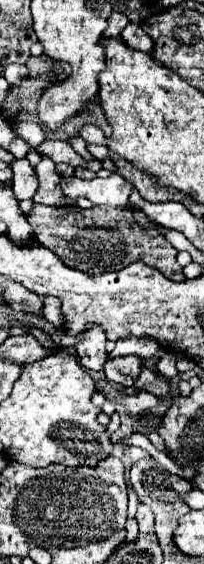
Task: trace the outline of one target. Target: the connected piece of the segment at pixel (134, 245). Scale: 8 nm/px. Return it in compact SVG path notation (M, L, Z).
M75 205L35 207L29 223L37 235L35 239L39 243L51 243L49 249L71 269L101 275L123 269L133 257L135 261L143 261L145 265L159 269L171 281L185 279L183 267L177 263L177 249L167 241L161 241L163 235L141 209L107 209L97 205L91 209L79 209Z

